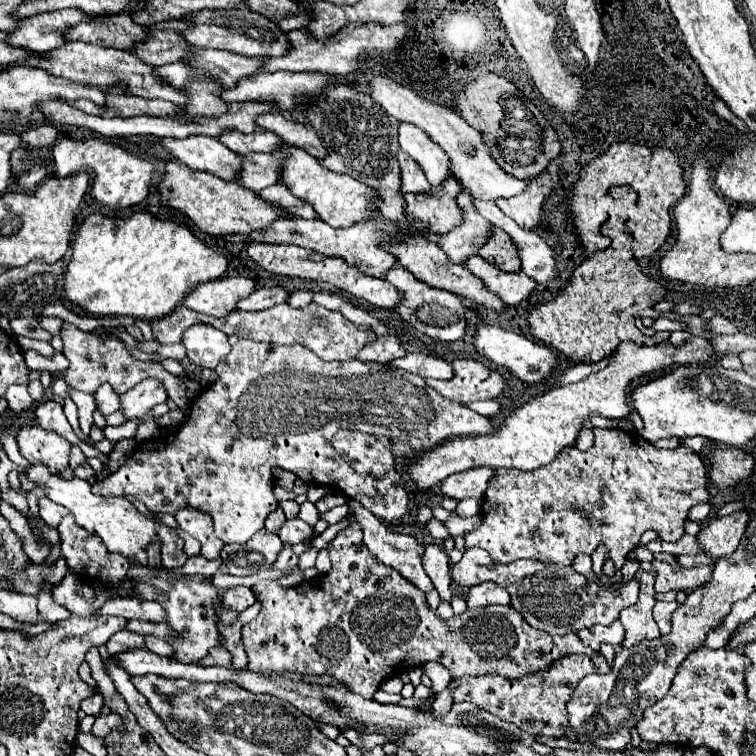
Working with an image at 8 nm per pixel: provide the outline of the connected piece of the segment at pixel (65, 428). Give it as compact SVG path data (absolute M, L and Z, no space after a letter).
M45 401L39 403L33 411L33 419L37 421L37 425L45 431L53 431L59 433L61 437L65 437L67 441L71 441L71 445L76 445L81 448L87 458L98 457L102 463L107 463L108 458L101 452L89 447L88 444L81 439L77 439L75 431L71 429L65 413L63 413L63 405L59 405L57 401Z

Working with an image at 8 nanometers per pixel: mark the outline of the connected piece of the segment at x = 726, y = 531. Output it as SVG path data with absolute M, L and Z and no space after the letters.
M733 511L727 517L711 519L711 523L703 525L703 529L697 535L697 543L705 555L711 555L715 559L731 555L749 523L749 515L745 511Z

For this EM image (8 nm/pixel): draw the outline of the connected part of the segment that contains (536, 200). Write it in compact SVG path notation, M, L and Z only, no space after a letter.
M547 167L543 173L539 173L535 179L529 181L525 193L509 199L497 199L495 203L517 225L521 225L523 229L531 229L541 221L543 217L541 207L545 199L551 195L557 181L559 181L559 175Z

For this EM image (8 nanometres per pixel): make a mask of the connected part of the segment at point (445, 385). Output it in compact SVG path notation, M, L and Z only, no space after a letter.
M457 359L451 365L455 373L453 379L427 379L427 385L443 397L447 397L449 401L469 405L481 399L497 399L503 393L505 379L497 371L485 367L483 363L471 359Z

